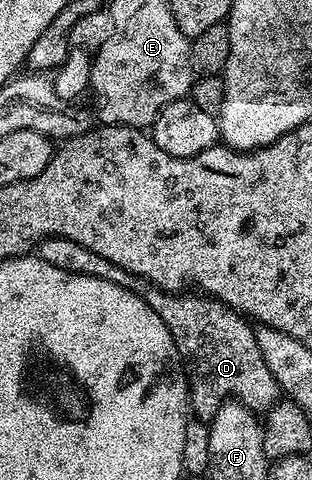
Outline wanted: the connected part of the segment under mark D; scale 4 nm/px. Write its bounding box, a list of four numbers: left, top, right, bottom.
[37,236,281,422]

